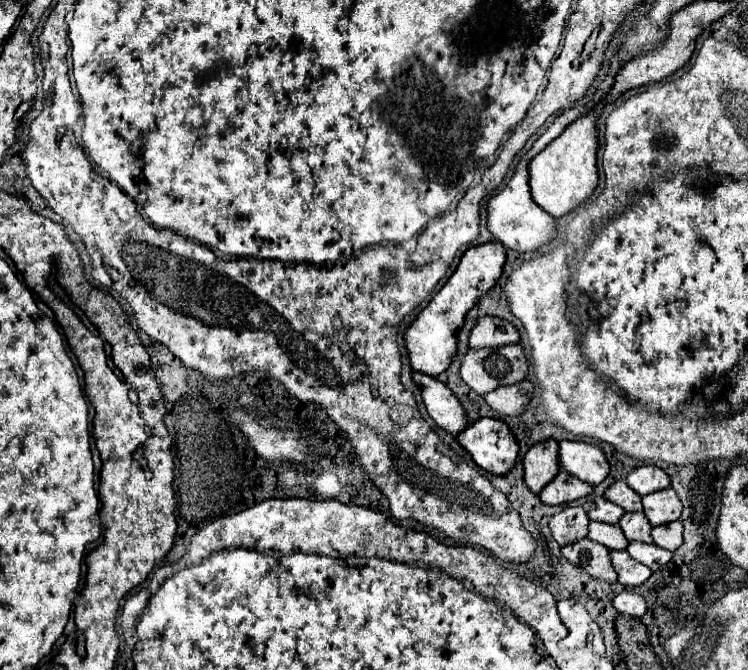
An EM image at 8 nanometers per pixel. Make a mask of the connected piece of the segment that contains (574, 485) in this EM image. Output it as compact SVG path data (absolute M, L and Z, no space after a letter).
M560 470L558 476L544 486L544 490L540 492L540 500L548 506L556 506L556 504L566 504L572 502L576 498L588 496L592 492L594 486L570 476L568 472Z

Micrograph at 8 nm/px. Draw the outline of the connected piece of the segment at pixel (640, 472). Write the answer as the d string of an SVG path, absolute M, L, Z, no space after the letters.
M640 466L634 468L628 478L626 478L628 486L638 492L640 496L646 496L650 492L658 492L670 486L670 478L664 470L660 470L658 466Z

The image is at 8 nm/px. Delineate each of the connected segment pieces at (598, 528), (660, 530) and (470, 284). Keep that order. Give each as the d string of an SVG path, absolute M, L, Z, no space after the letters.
M590 522L588 524L588 538L604 544L610 550L626 550L626 546L628 546L628 540L622 534L620 526L610 526L604 522Z
M676 520L676 522L664 524L664 526L652 528L652 538L654 538L656 546L674 552L682 544L682 522Z
M488 242L480 246L472 246L464 252L456 272L448 278L442 290L430 300L430 304L416 316L416 320L404 332L404 344L410 356L412 370L438 376L442 374L456 354L456 332L462 328L466 312L496 284L502 274L502 266L506 262L506 250L500 242Z

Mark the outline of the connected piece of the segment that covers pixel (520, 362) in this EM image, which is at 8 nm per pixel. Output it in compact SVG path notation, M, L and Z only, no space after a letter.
M518 344L480 350L470 348L460 366L460 378L478 394L516 384L524 380L526 372L528 360Z

